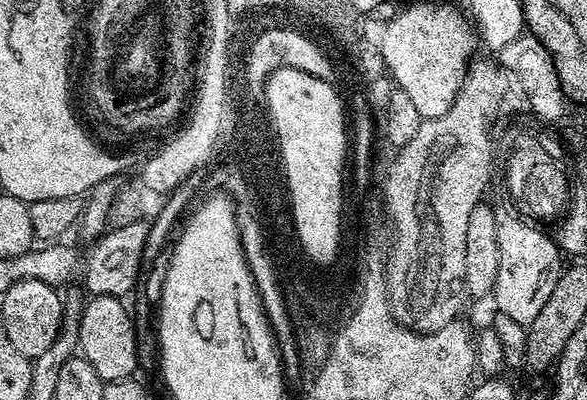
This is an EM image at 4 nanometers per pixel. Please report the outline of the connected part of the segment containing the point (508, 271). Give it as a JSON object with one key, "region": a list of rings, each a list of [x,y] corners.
{"region":[[[505,187],[494,191],[491,204],[499,235],[499,275],[495,278],[491,301],[497,304],[498,314],[528,327],[535,315],[539,315],[543,303],[547,303],[551,291],[555,291],[555,283],[559,283],[563,253],[548,232],[545,234],[543,230],[536,229],[536,224],[526,220]]]}

